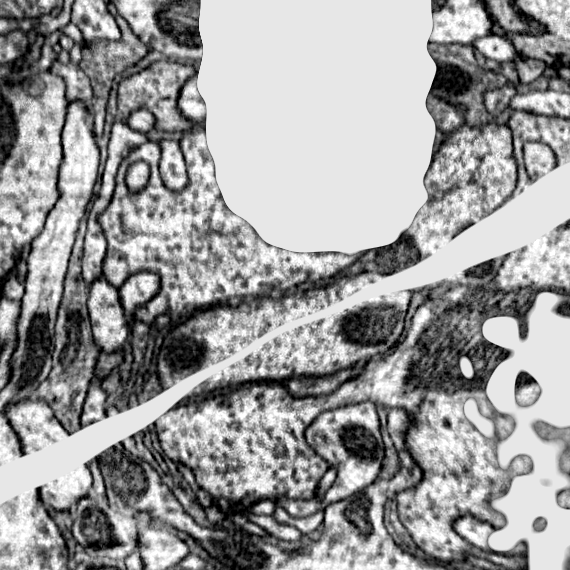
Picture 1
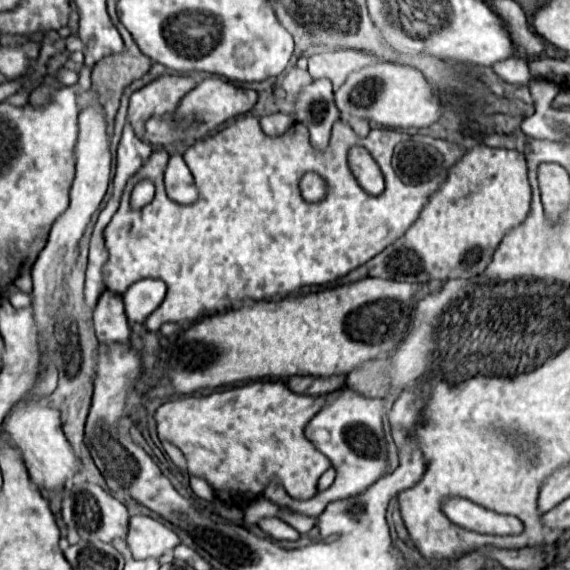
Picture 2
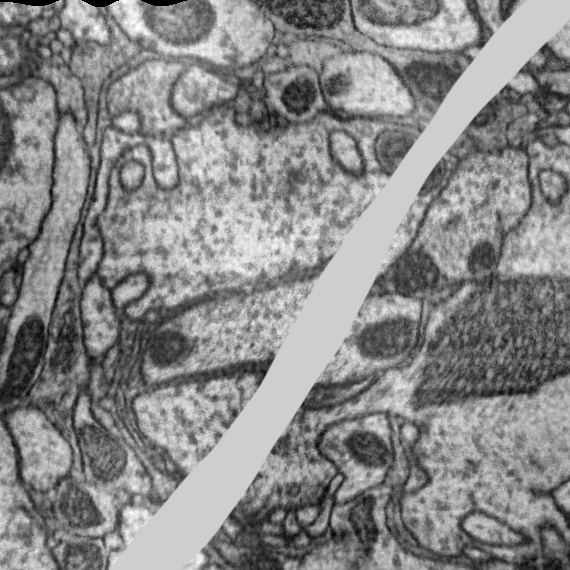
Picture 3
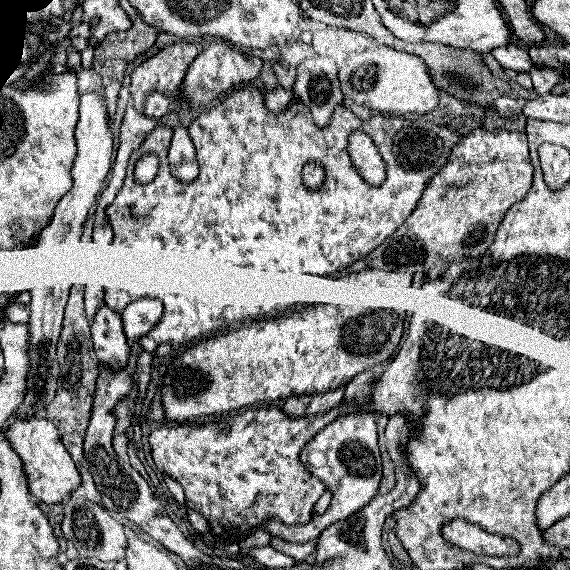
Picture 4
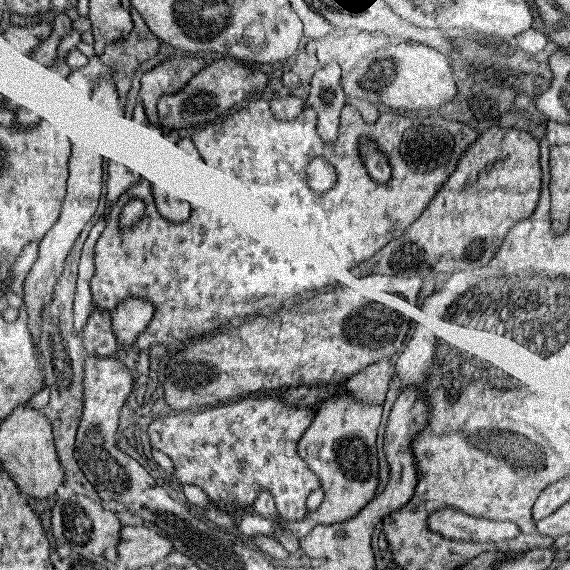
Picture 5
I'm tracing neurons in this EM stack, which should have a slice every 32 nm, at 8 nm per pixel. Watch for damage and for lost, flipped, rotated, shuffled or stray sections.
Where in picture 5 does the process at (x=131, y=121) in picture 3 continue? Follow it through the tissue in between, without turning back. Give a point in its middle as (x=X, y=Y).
(x=226, y=82)

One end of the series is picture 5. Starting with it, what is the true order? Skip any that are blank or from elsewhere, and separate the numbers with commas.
5, 2, 4, 1, 3

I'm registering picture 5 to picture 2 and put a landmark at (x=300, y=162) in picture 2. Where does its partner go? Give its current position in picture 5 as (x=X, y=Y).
(x=308, y=149)

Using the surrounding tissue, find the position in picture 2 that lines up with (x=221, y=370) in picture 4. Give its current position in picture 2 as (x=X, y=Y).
(x=225, y=343)

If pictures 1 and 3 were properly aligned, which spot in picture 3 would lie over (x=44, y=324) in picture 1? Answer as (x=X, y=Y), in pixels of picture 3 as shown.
(x=37, y=326)

